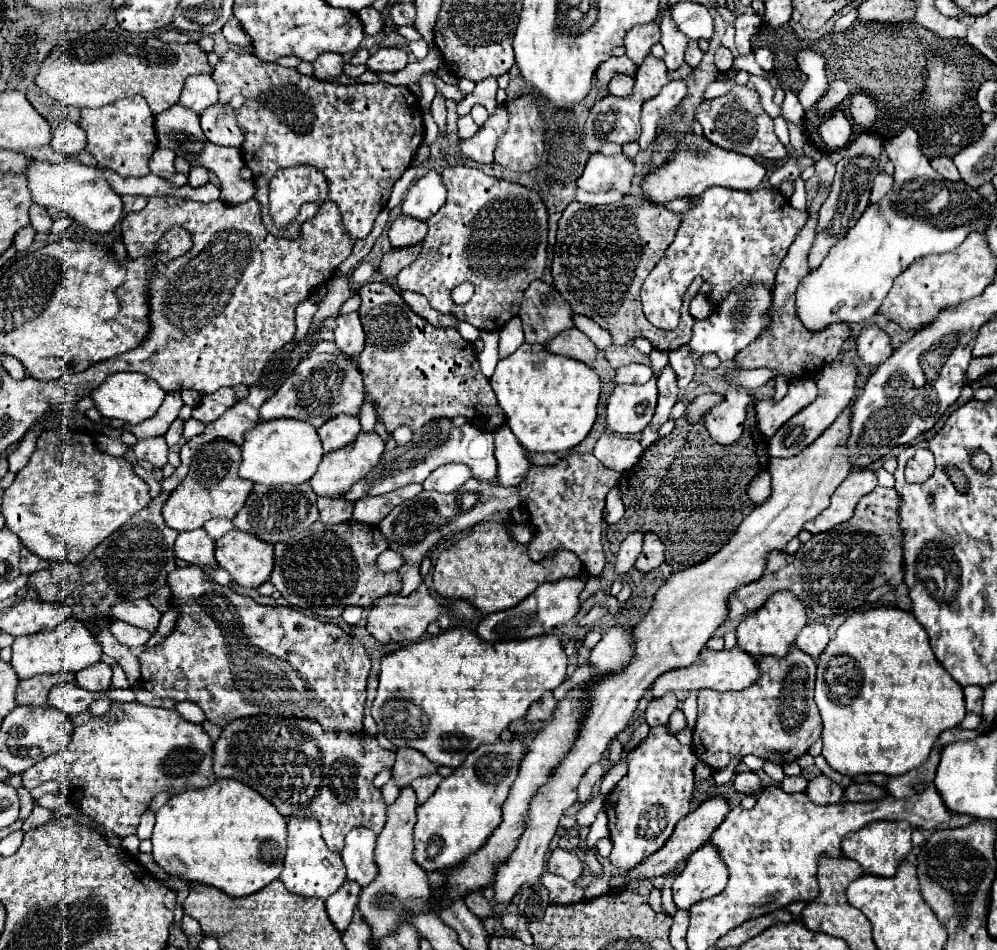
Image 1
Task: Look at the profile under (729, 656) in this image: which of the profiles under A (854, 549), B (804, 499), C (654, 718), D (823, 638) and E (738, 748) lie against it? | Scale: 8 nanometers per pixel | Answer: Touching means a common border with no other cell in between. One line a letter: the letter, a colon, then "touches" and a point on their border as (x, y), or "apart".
A: apart
B: touches (678, 667)
C: touches (663, 696)
D: apart
E: touches (736, 690)

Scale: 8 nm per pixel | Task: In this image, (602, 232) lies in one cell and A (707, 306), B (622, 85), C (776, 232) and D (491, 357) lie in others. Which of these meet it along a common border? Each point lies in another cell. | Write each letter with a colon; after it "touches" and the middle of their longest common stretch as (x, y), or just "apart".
A: touches (689, 312)
B: apart
C: touches (645, 280)
D: apart

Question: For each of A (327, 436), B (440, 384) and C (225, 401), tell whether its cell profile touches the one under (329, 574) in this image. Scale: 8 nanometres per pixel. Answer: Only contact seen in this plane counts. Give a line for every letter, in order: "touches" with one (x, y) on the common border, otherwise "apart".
A: apart
B: apart
C: apart

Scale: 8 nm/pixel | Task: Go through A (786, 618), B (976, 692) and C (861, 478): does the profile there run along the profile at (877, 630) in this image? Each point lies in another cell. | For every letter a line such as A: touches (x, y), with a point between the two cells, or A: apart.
A: apart
B: touches (964, 699)
C: apart

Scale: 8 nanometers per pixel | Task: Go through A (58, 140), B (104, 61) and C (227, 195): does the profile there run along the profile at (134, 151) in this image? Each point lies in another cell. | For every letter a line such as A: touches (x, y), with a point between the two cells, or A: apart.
A: touches (85, 133)
B: touches (120, 99)
C: touches (155, 130)

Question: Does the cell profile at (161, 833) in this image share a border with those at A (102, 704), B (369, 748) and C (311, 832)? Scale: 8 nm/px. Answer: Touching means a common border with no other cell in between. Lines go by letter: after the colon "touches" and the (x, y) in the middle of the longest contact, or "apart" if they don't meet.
A: apart
B: touches (256, 792)
C: touches (286, 848)

